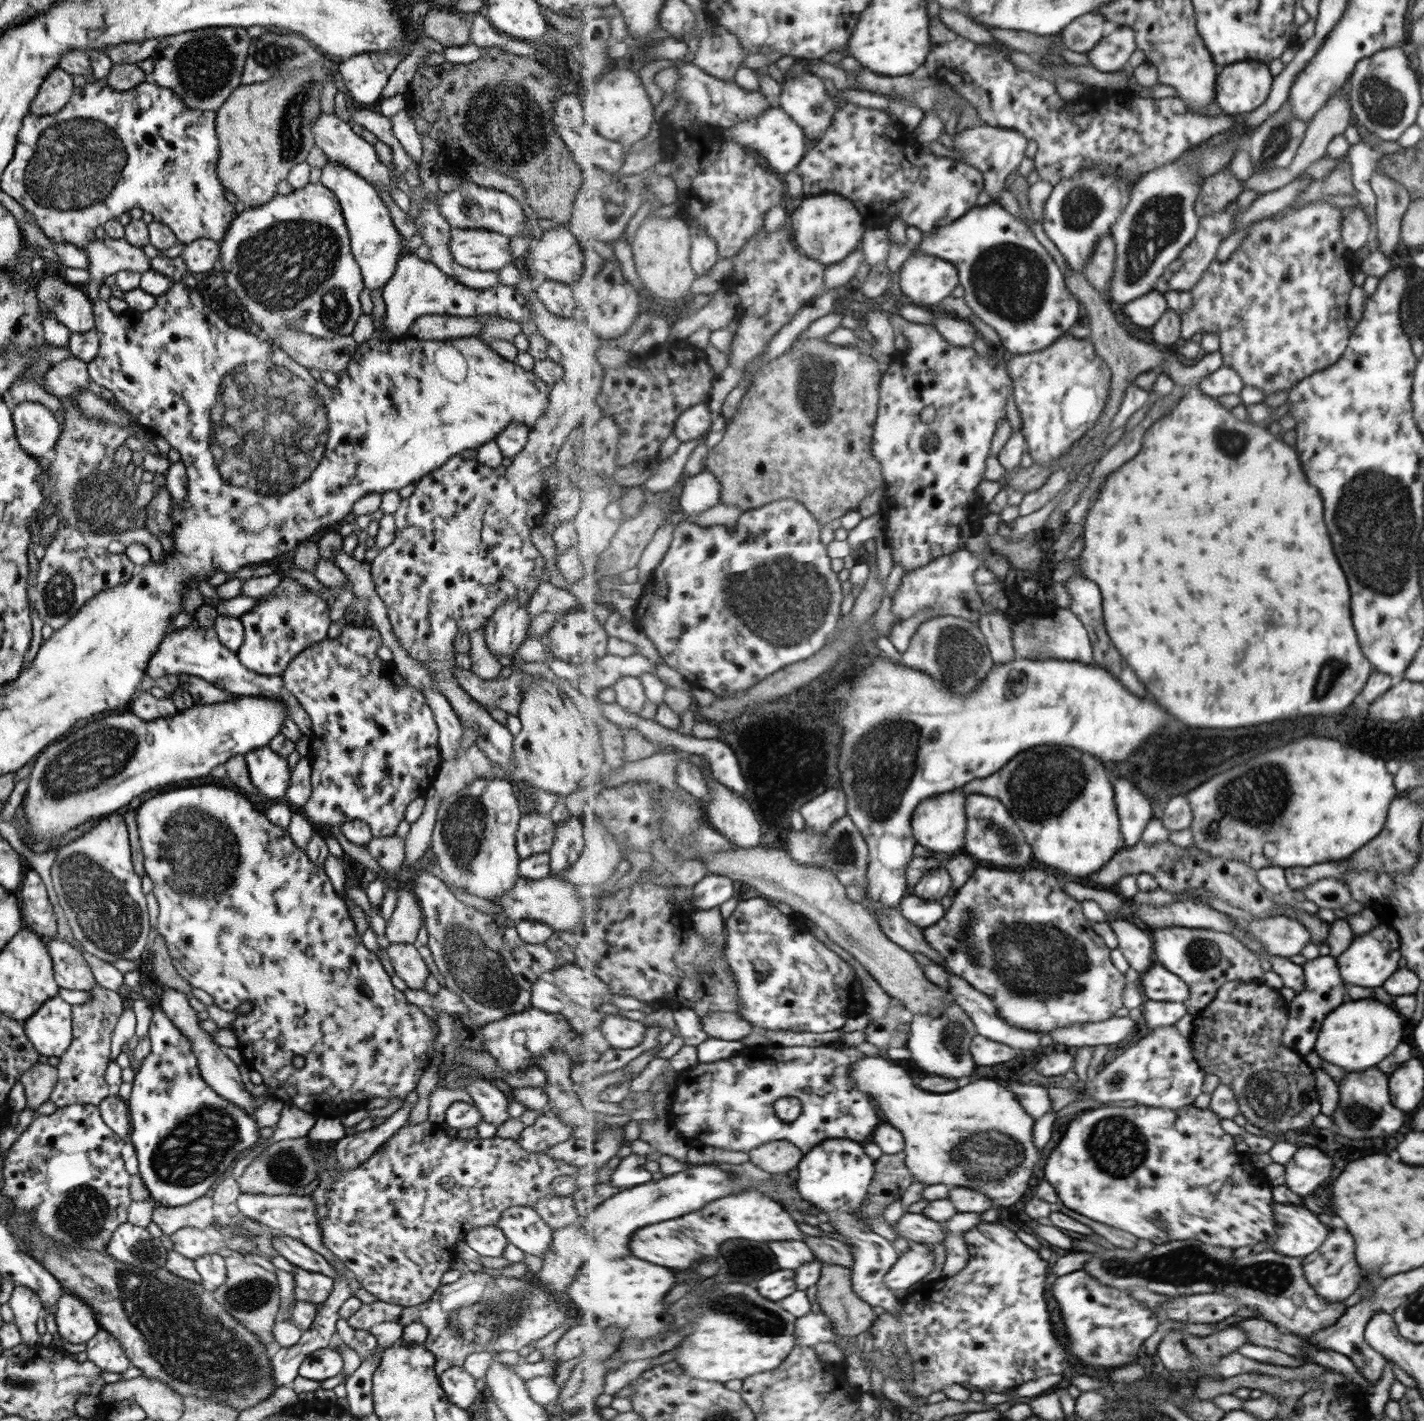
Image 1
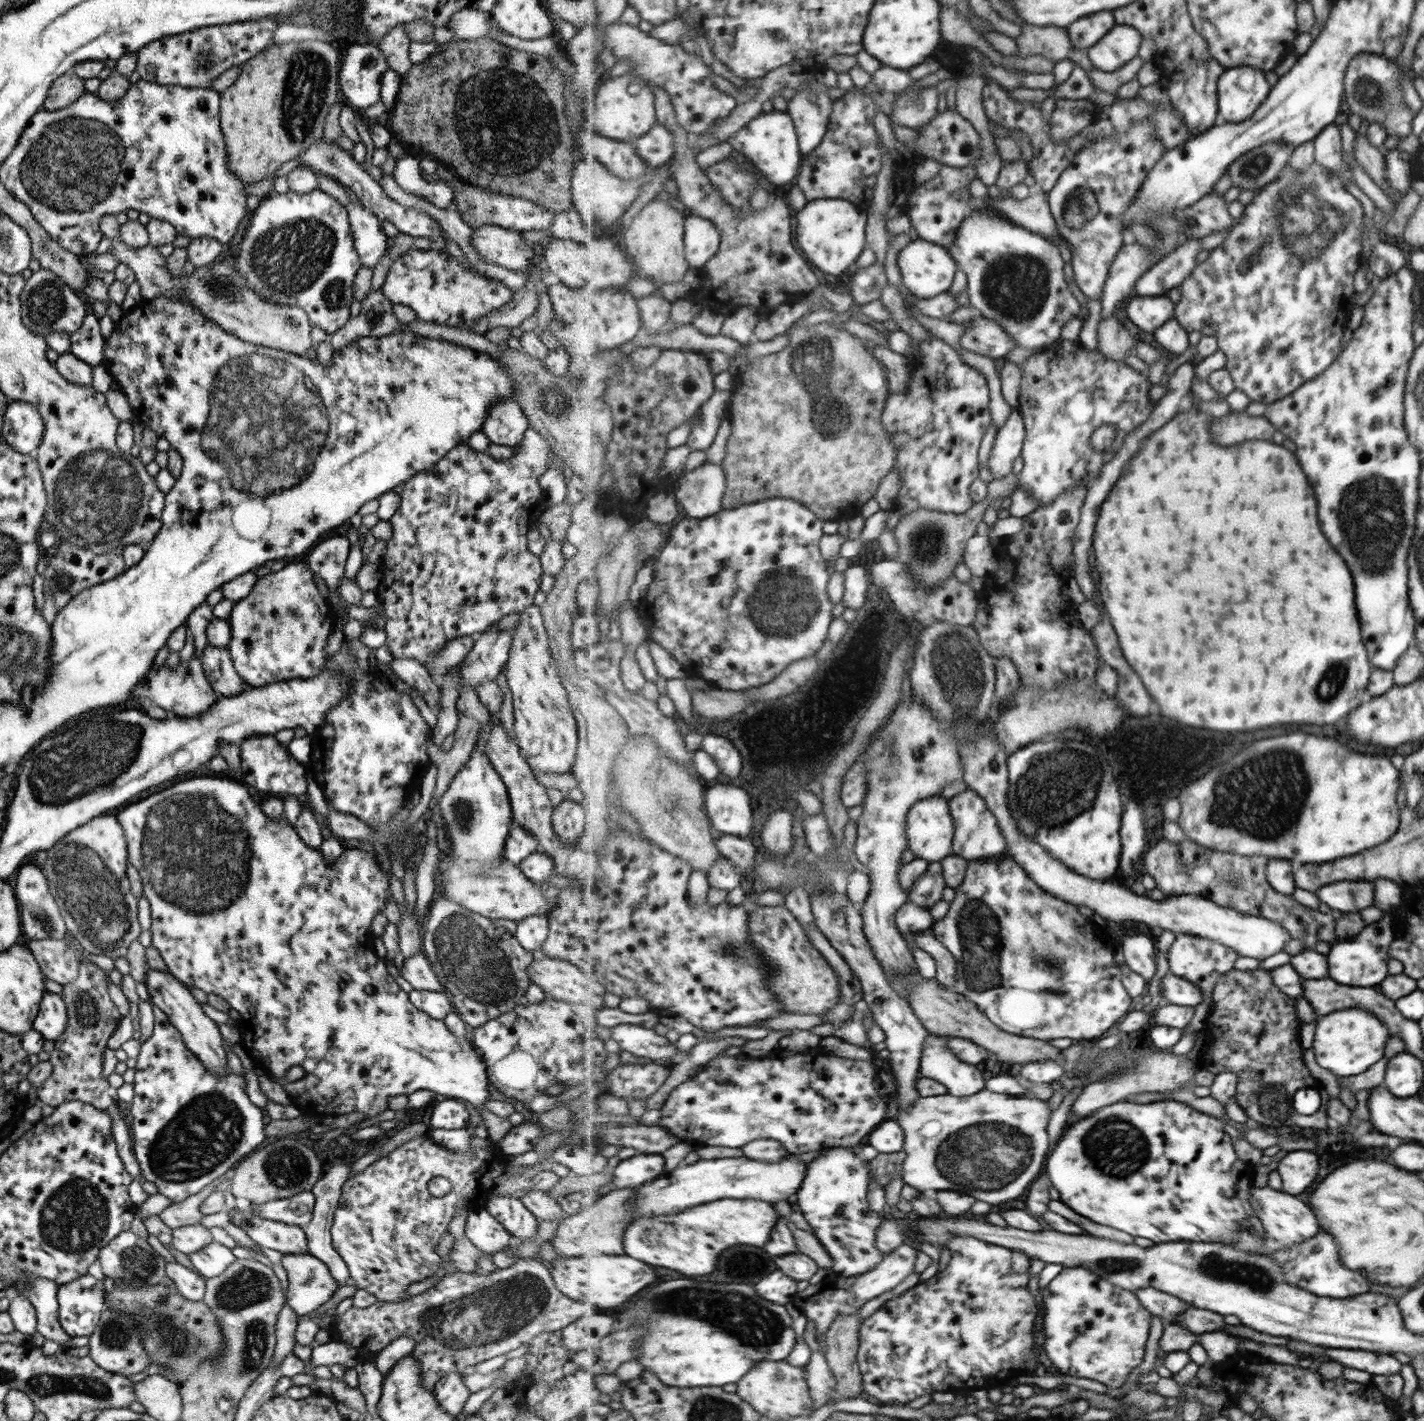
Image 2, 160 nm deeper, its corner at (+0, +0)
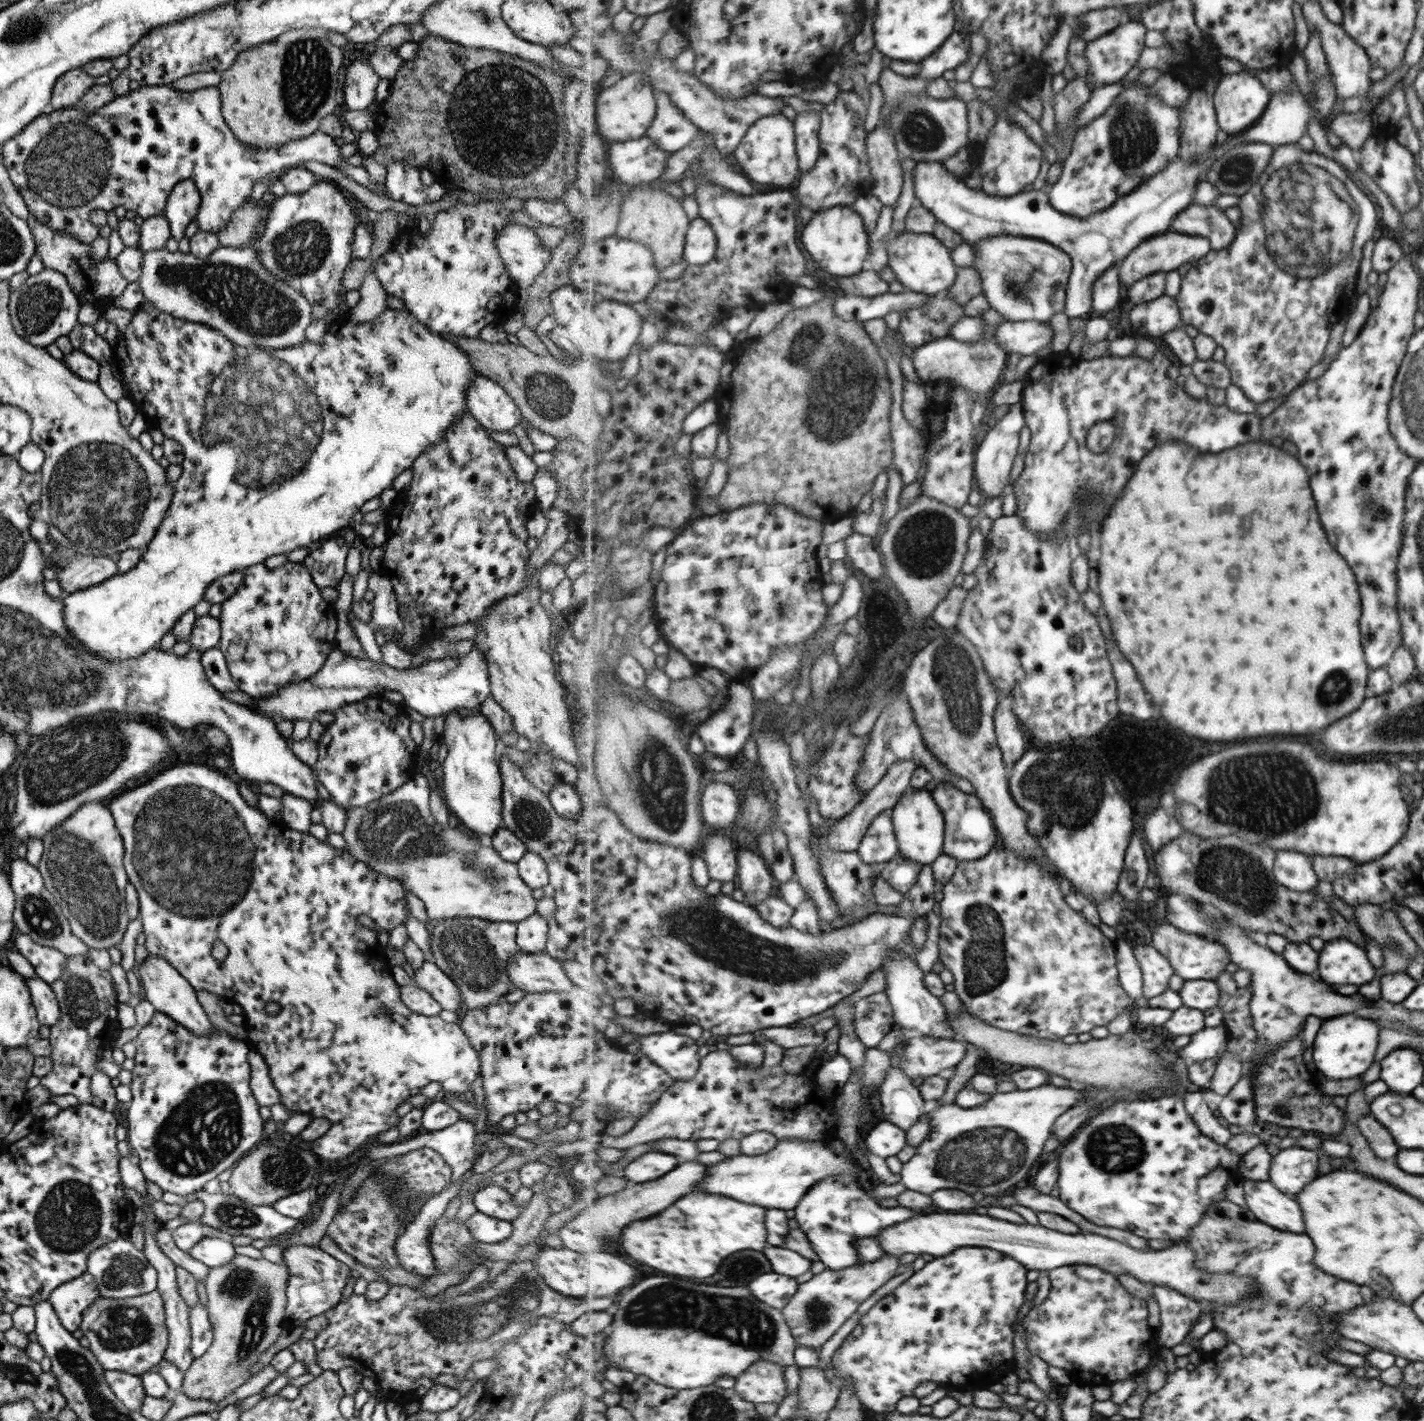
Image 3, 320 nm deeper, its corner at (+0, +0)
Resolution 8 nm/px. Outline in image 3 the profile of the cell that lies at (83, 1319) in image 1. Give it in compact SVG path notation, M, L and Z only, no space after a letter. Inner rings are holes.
M85 1272L57 1285L47 1300L61 1326L70 1333L79 1328L85 1308L99 1298L93 1277Z

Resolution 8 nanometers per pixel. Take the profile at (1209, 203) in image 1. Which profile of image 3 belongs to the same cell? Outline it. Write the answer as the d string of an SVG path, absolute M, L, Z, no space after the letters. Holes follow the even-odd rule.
M1192 204L1172 222L1171 231L1206 237L1215 250L1223 250L1236 244L1239 234L1238 226L1227 218L1225 210L1217 208L1214 204L1212 206Z

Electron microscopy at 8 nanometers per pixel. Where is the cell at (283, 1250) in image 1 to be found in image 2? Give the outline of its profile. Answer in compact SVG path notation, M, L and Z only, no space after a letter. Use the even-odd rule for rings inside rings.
M251 1207L246 1210L233 1208L228 1212L230 1221L239 1227L259 1248L271 1248L281 1254L307 1253L307 1240L302 1228L273 1220L259 1218Z

